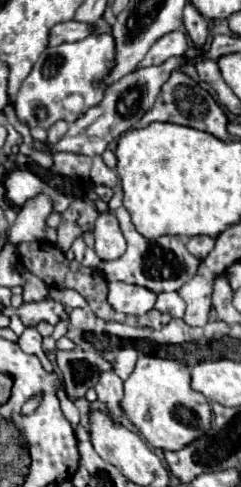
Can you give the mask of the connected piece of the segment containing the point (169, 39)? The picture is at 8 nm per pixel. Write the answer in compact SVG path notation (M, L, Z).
M172 31L164 37L160 37L160 41L156 41L156 45L152 45L152 49L146 53L144 61L140 61L138 67L148 67L148 65L160 65L170 57L180 57L184 55L188 49L188 37L184 31Z

